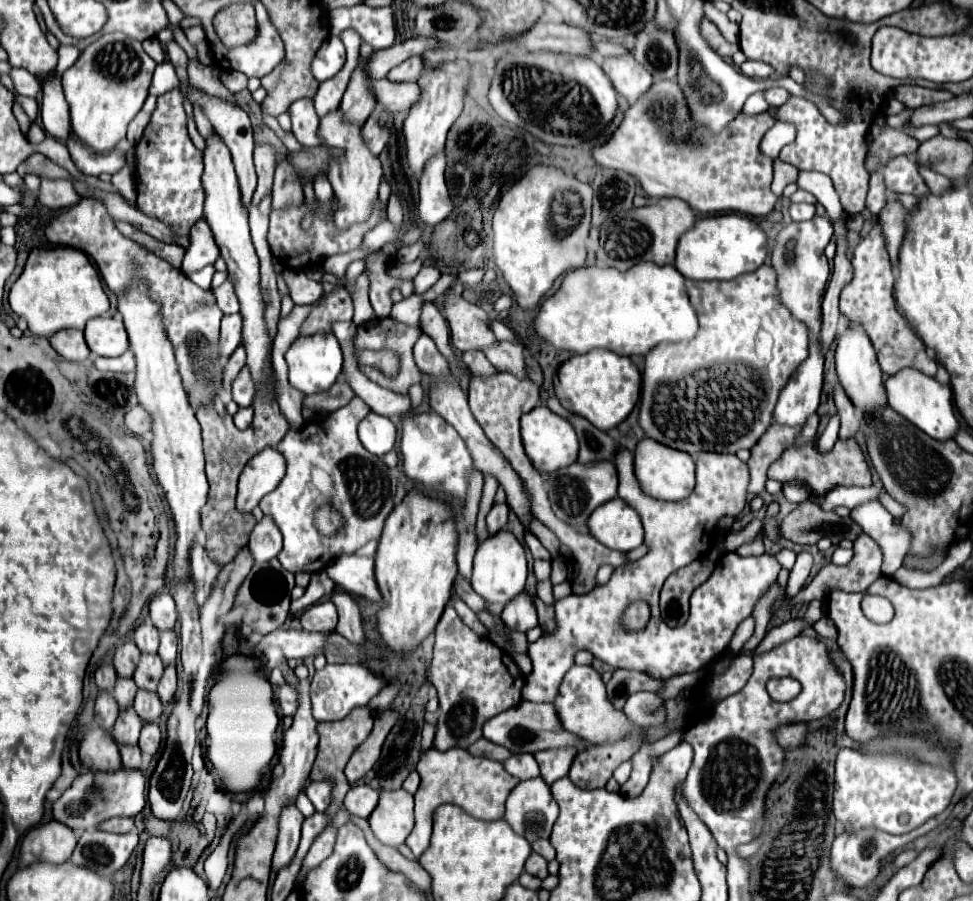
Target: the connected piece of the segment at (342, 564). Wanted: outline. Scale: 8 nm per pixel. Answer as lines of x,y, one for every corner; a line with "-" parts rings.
339,555
327,567
329,577
351,595
365,597
373,603
381,603
381,591
375,581
375,561
373,557

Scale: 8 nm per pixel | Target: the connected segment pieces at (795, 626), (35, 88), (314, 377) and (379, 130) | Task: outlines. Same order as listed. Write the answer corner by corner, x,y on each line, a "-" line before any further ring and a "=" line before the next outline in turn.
793,619
793,621
789,621
789,623
779,625
779,627
771,627
769,633
763,637
763,641
757,645
757,649
753,651
753,655
767,653
769,649
775,649
775,647
783,645
785,641
793,639
795,635
799,635
803,629
805,629
803,619
=
13,69
13,75
11,75
13,83
15,83
15,89
19,95
25,95
25,97
37,97
37,93
41,91
41,83
37,83
37,79
27,73
25,69
=
315,333
311,337
297,337
293,341
293,345
289,347
289,351
285,353
287,365
289,365
289,381
295,389
303,391
305,395
313,395
313,393
321,393
327,391
337,375
341,373
343,367
343,353
339,347
339,341
335,339
333,333
=
369,117
363,125
363,137
365,137
371,153
379,155
387,143
387,139
391,137
391,129
387,125
377,123
373,117

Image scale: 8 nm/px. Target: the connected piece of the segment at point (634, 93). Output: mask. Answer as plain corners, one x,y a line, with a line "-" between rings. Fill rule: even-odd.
633,53
605,57
603,71
611,79
615,91
629,103
637,101
653,83
651,73
647,73
647,69
643,69
643,65
635,61

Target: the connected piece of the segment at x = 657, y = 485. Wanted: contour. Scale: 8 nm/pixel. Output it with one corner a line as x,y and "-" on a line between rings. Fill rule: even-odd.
645,437
637,443
635,449
635,477
645,495
663,501
681,501
695,487
695,461
689,453
671,449
667,445
661,445

